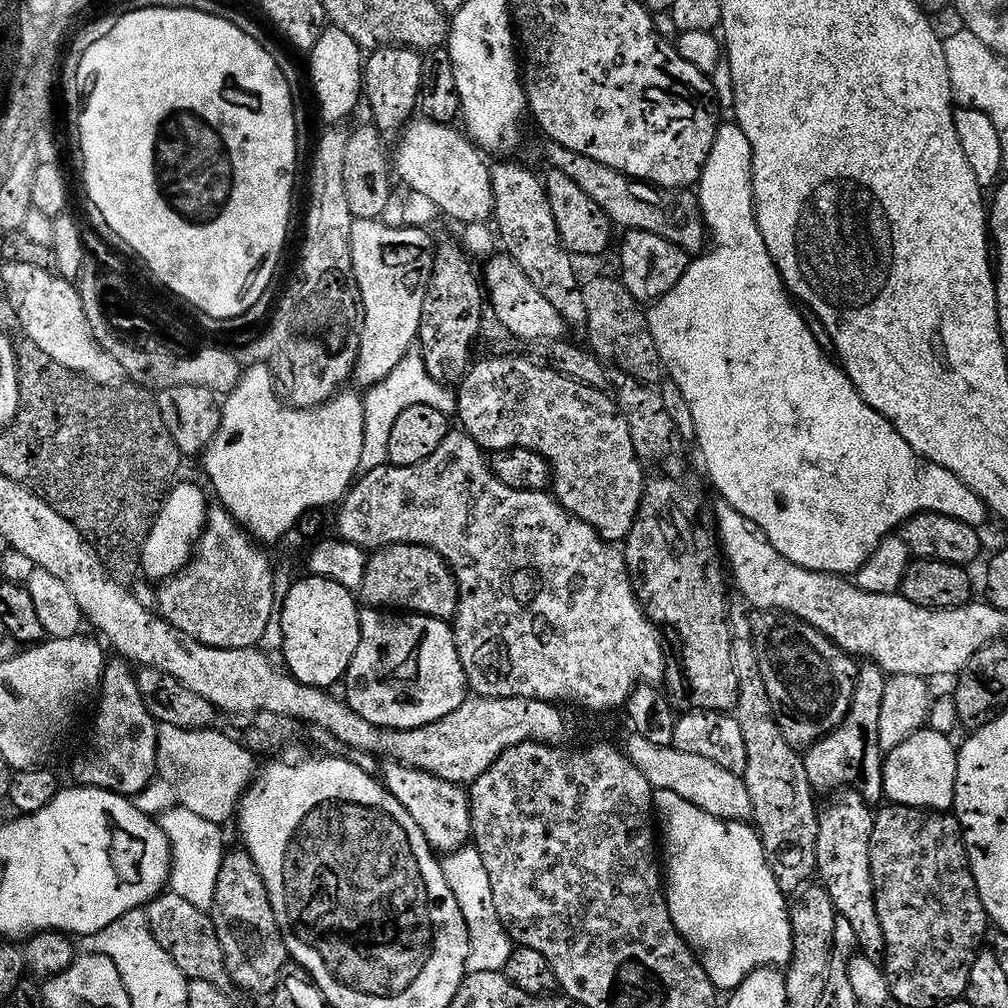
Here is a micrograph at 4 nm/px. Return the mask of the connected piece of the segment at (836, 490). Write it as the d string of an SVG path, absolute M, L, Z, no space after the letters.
M721 123L717 127L714 146L710 150L710 158L706 158L706 166L702 170L702 178L698 185L698 199L700 212L704 215L704 223L710 233L711 243L712 240L716 243L716 249L713 252L708 250L697 255L689 263L678 286L674 286L667 294L661 295L657 299L660 301L650 308L648 325L660 351L660 358L665 369L672 371L673 368L676 371L676 373L671 373L670 378L678 384L678 389L682 390L683 397L689 403L697 431L697 445L706 454L706 460L711 465L710 484L720 491L719 499L734 506L738 514L748 519L768 539L770 546L778 550L778 554L782 554L787 560L806 570L825 574L859 572L862 565L869 560L874 550L886 537L893 535L902 524L920 513L933 513L959 520L975 528L981 527L980 524L985 522L986 514L988 515L988 507L981 497L966 487L952 471L945 468L935 467L932 481L928 475L920 473L921 461L906 442L906 438L898 434L898 430L885 416L878 414L869 406L862 398L860 391L852 385L851 378L844 373L843 367L831 355L828 357L820 349L815 334L808 329L807 322L800 317L801 309L794 303L784 279L780 277L780 272L776 269L776 263L772 261L770 250L762 238L762 230L756 221L756 206L752 194L752 147L750 138L746 138L739 124Z

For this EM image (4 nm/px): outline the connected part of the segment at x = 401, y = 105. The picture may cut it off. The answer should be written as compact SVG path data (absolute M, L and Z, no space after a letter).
M396 46L391 50L376 50L373 56L367 57L364 65L364 92L366 104L372 107L371 119L376 129L385 137L399 137L413 119L420 98L422 82L423 55L407 46Z

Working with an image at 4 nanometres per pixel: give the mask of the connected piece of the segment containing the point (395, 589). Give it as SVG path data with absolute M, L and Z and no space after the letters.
M390 544L369 556L366 564L372 567L372 572L367 572L368 580L358 588L359 599L365 605L420 610L428 600L427 590L420 588L423 584L432 583L434 587L445 588L448 592L457 591L456 578L448 563L433 548L425 548L423 544Z

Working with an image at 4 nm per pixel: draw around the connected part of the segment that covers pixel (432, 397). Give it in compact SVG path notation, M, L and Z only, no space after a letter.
M411 352L407 354L390 373L378 388L380 394L378 400L364 400L364 428L361 471L372 471L389 465L392 431L398 422L402 410L410 406L428 405L440 413L452 416L459 411L459 397L457 393L445 384L430 378L426 370L425 360L421 353Z

